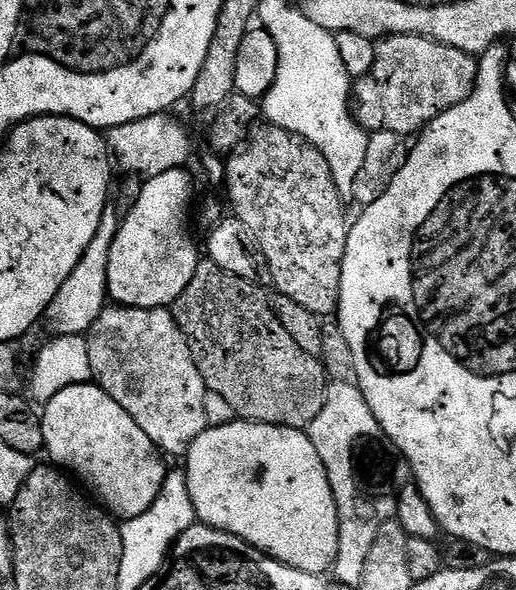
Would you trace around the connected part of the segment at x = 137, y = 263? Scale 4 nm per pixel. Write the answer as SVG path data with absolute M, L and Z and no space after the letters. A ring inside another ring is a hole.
M187 167L166 170L166 174L147 177L144 189L136 196L128 217L119 221L117 236L110 246L108 295L117 305L128 308L168 308L190 286L198 255L196 244L188 233L188 211L192 208L192 176Z

